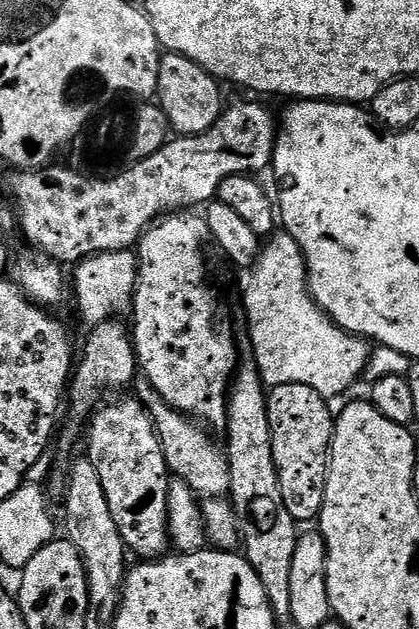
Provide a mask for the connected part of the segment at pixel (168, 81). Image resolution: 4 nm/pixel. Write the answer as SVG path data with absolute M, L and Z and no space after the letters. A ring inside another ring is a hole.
M170 51L160 56L157 103L165 111L172 130L178 136L192 137L204 133L219 122L225 108L225 100L219 94L219 88L220 82L206 73L193 59Z

